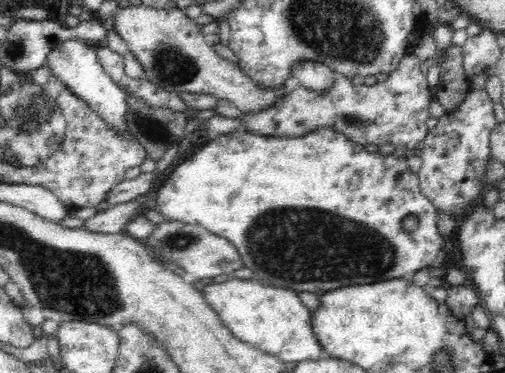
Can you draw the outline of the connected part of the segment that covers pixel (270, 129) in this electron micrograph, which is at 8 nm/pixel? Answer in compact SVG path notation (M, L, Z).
M409 52L400 59L387 80L374 85L354 85L352 78L336 72L333 85L324 93L292 85L278 104L241 115L242 131L273 137L301 137L319 127L328 127L363 146L391 143L396 148L414 149L428 134L425 121L430 117L429 105L435 95L421 72L421 62Z

